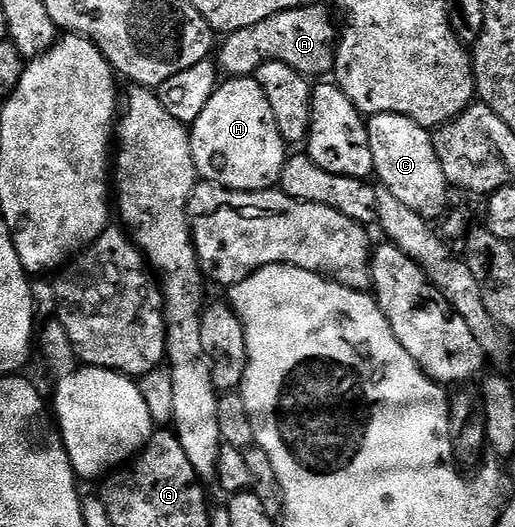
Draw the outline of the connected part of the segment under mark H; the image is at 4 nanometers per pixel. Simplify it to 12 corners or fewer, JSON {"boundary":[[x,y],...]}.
{"boundary":[[256,77],[191,124],[195,169],[229,191],[281,182],[287,144]]}

